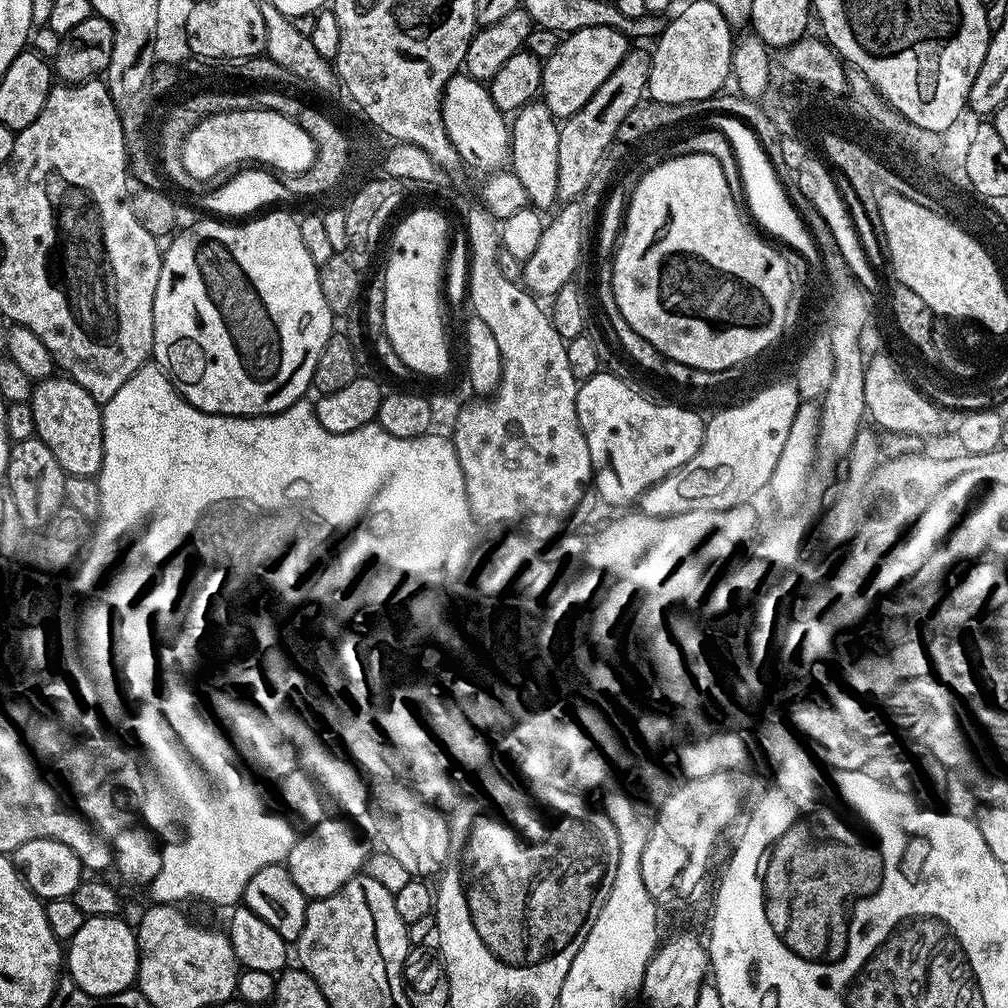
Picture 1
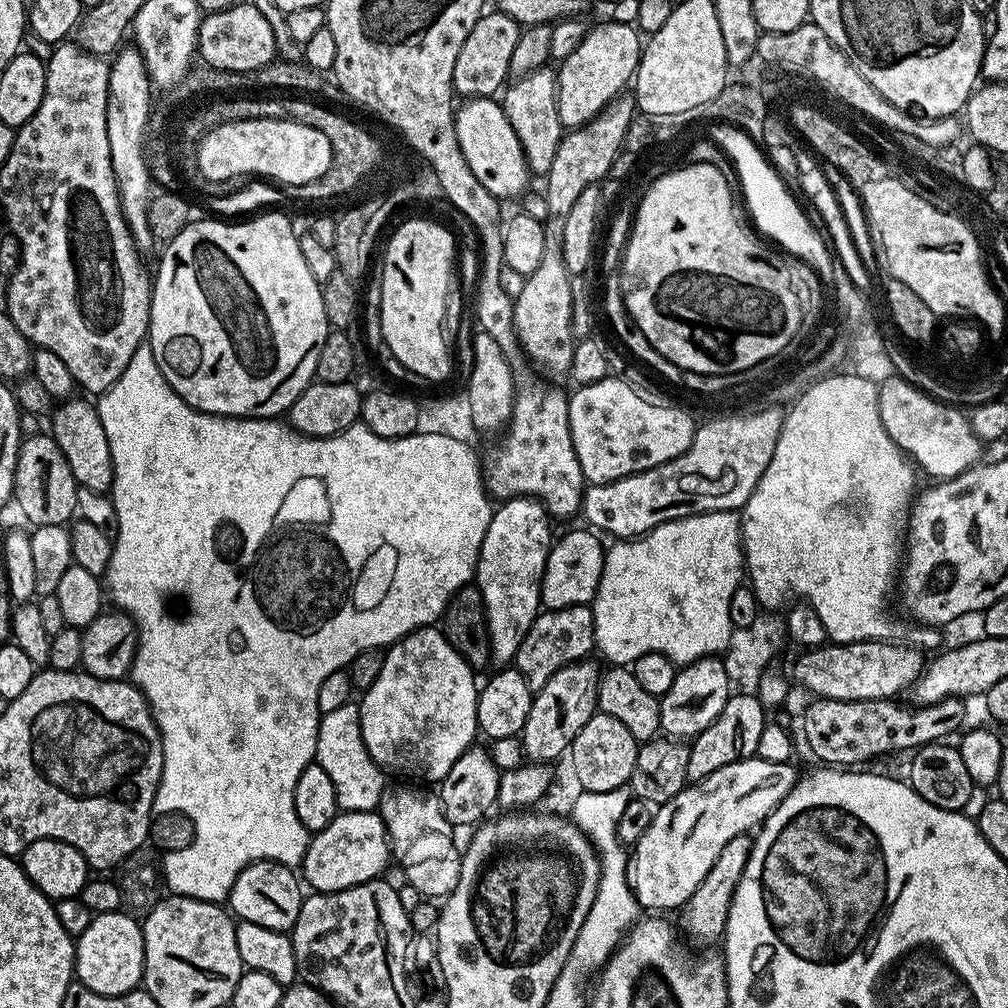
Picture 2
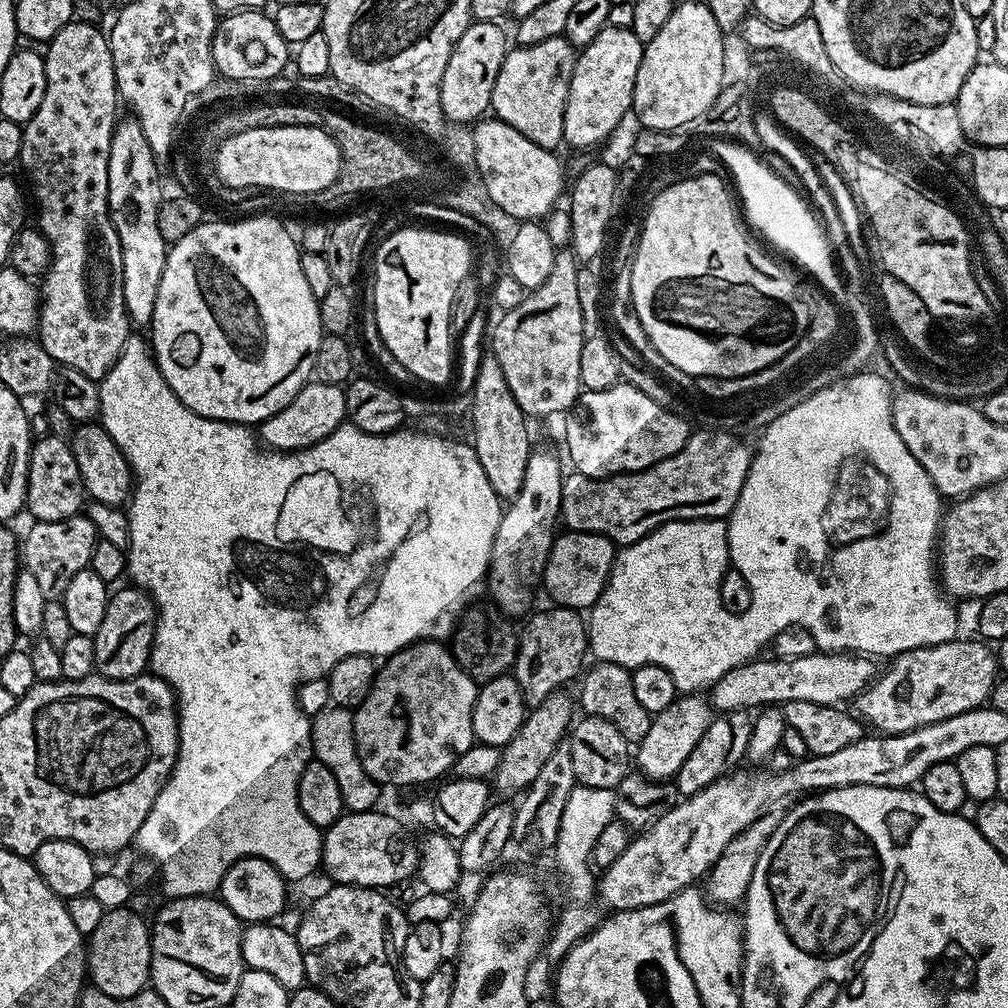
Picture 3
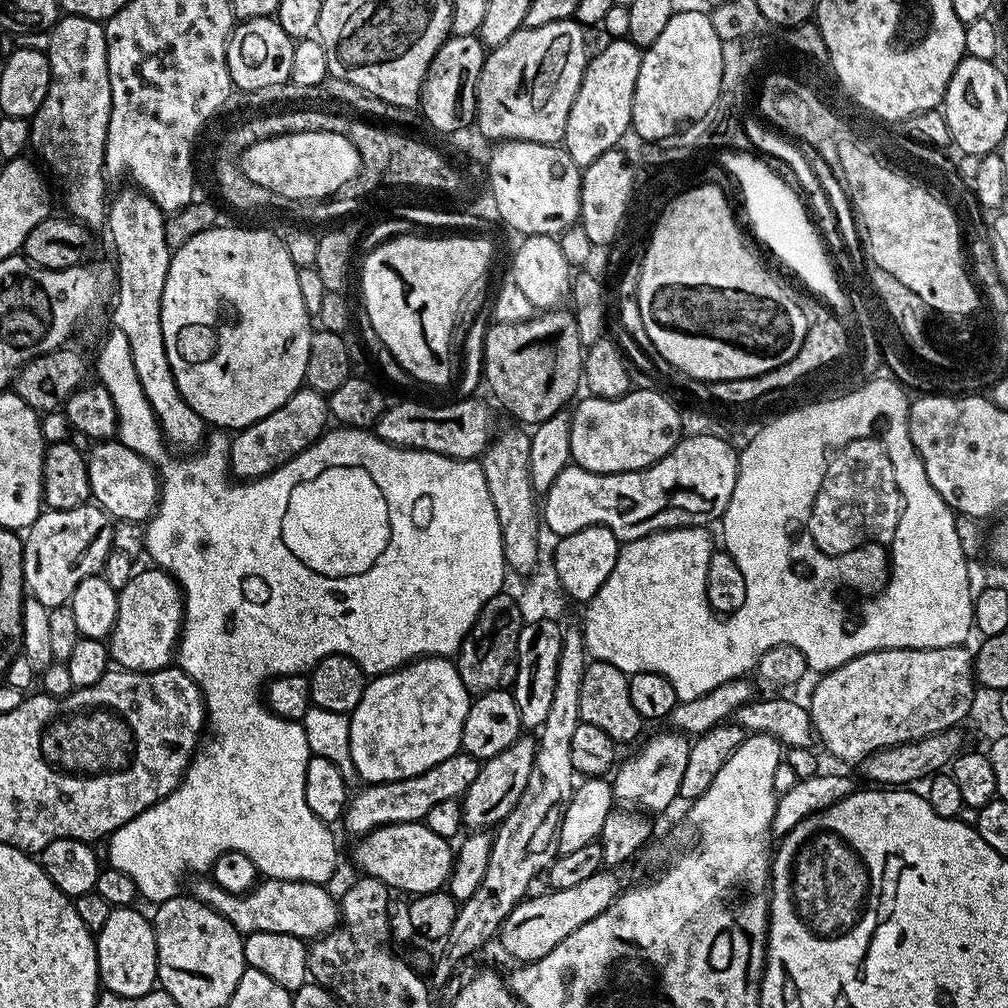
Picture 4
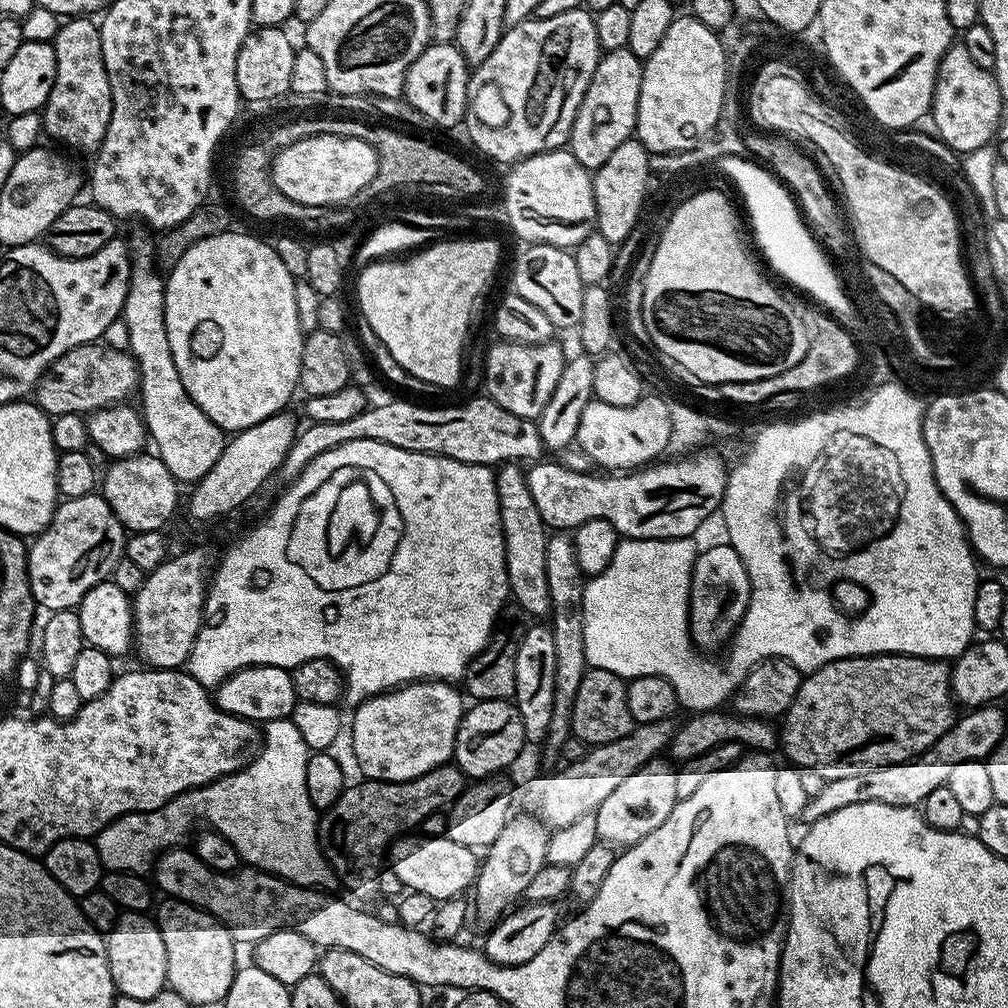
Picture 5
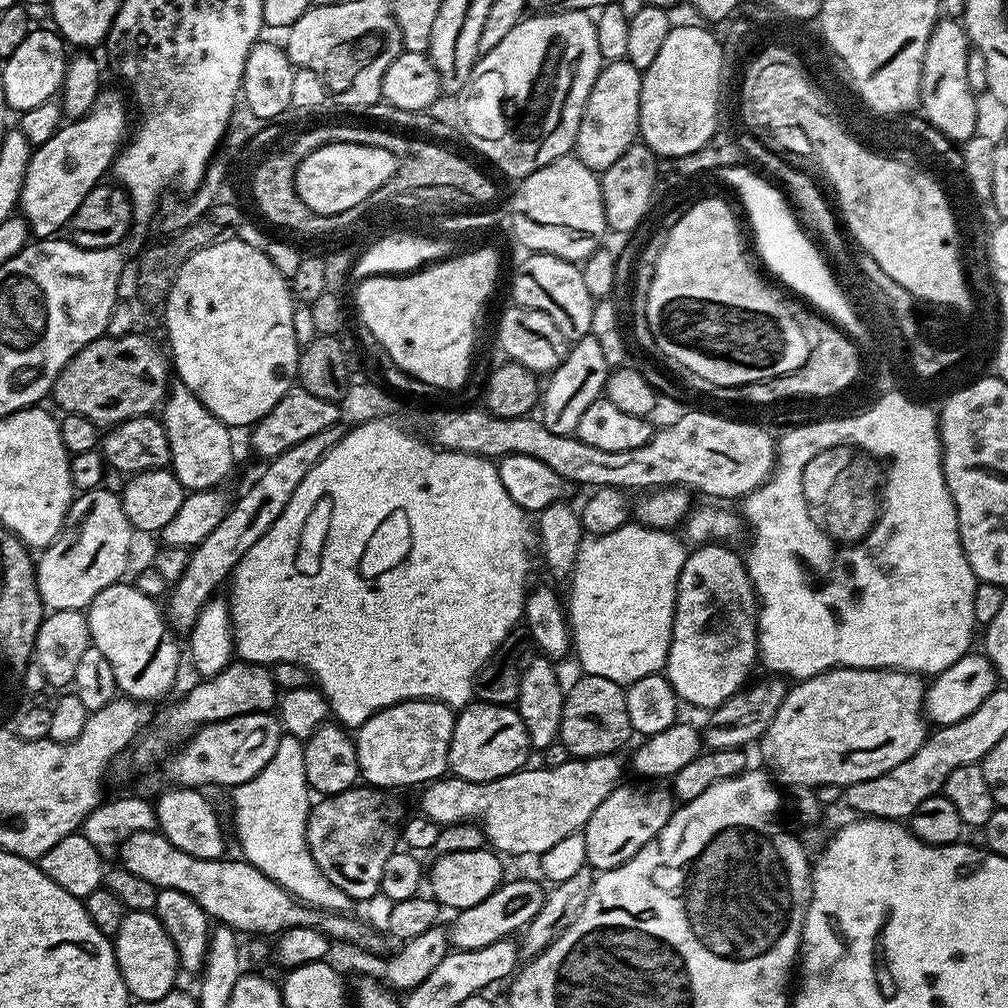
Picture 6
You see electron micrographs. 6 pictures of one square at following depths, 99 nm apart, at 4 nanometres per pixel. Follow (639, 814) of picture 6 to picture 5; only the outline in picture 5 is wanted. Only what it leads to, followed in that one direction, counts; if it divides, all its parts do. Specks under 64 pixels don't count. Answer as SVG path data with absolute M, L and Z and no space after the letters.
M656 767L640 768L630 774L630 778L626 778L626 782L621 782L611 791L610 796L596 809L594 827L597 837L605 845L615 846L620 850L629 848L646 838L650 830L658 830L658 826L662 826L662 822L670 818L670 810L674 810L677 802L678 789L674 782L676 774L671 767Z

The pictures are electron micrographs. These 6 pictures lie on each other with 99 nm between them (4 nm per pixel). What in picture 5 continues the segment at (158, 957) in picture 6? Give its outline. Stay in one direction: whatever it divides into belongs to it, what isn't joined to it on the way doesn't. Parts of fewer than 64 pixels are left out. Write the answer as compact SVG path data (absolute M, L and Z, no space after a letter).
M144 914L121 915L114 930L107 933L106 943L110 978L119 995L145 1000L165 991L168 982L166 946L162 946L162 934L158 930L155 919Z

